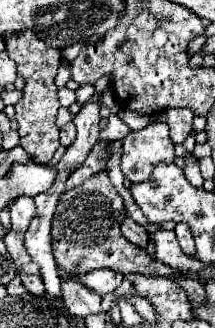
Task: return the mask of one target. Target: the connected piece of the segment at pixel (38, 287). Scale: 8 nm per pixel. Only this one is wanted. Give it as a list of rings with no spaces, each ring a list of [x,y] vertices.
[[[23,274],[23,276],[21,276],[21,280],[23,280],[23,286],[25,286],[25,288],[27,288],[31,294],[35,294],[35,296],[41,296],[41,294],[45,292],[45,286],[43,286],[41,276]]]

